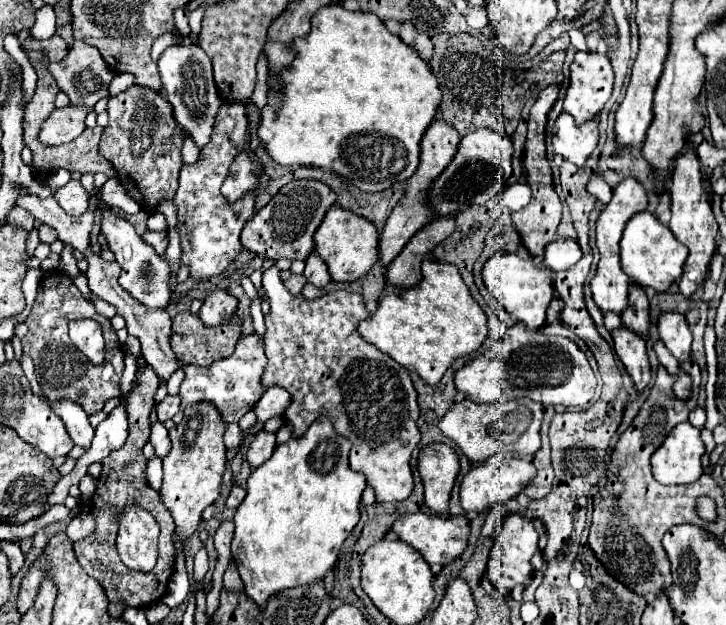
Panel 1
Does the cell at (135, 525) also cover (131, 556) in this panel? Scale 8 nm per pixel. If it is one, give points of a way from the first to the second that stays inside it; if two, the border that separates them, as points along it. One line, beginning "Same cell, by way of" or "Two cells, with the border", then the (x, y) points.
Same cell, by way of (133, 541)

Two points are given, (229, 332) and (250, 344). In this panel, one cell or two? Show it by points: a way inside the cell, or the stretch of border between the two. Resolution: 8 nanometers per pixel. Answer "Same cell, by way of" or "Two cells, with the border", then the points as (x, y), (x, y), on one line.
Two cells, with the border (183, 366), (189, 364), (208, 366), (214, 361), (230, 357), (235, 351), (236, 343), (241, 335)

